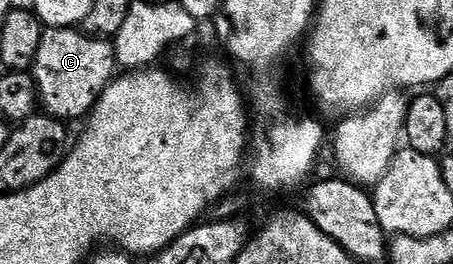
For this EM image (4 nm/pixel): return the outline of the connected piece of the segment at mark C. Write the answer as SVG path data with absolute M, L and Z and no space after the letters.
M72 27L69 29L44 28L41 35L40 47L33 66L35 86L39 88L39 99L46 116L56 117L58 121L72 123L80 117L86 118L94 109L100 93L106 85L111 84L117 73L117 62L115 59L115 46L110 40L101 37L91 37L84 33L82 28Z

